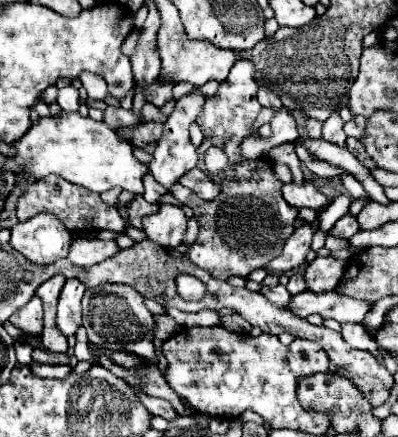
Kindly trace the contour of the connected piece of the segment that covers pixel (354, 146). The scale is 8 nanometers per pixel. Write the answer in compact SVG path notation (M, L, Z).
M349 137L349 139L347 139L347 149L349 149L349 151L351 151L351 153L353 153L353 155L355 155L355 157L357 157L357 159L359 159L359 161L361 161L365 167L367 167L367 169L373 169L373 167L377 167L377 165L373 163L373 159L371 159L371 157L365 153L363 145L361 145L357 139Z

